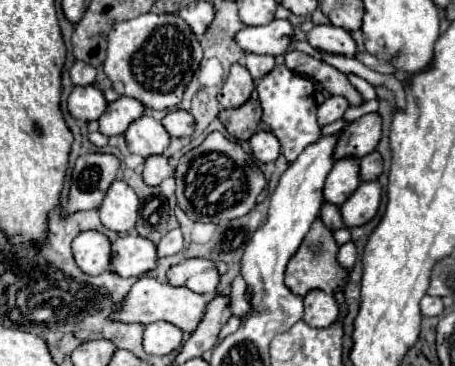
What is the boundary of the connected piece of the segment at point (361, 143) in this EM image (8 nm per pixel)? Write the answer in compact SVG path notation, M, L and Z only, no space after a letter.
M367 114L351 124L337 136L333 158L363 158L373 152L381 138L381 116Z

